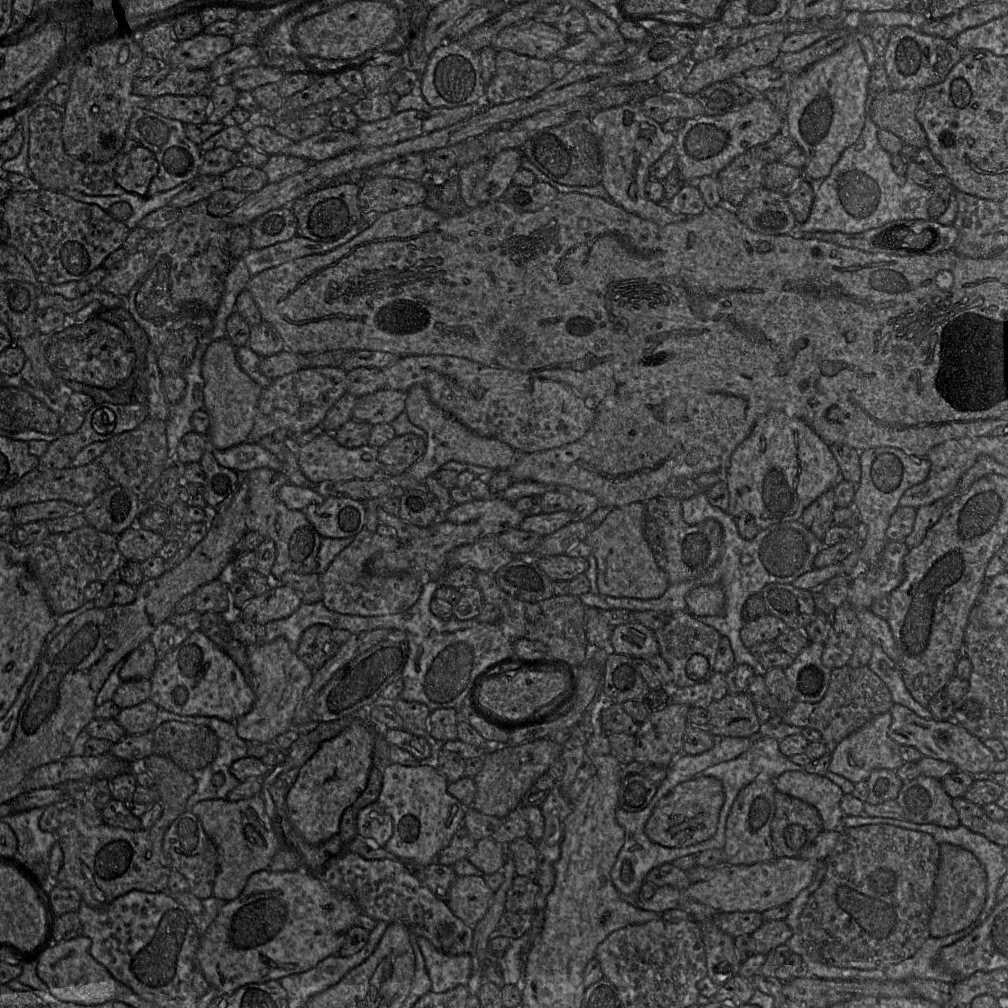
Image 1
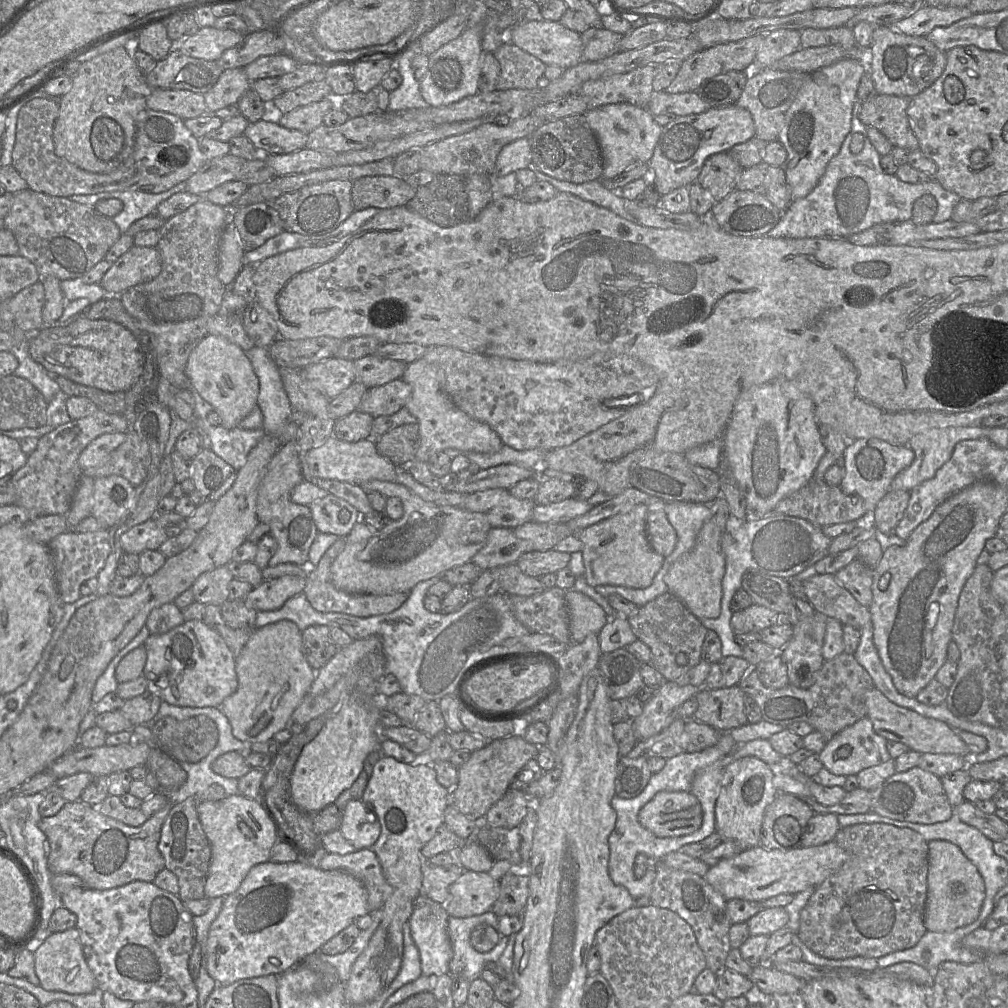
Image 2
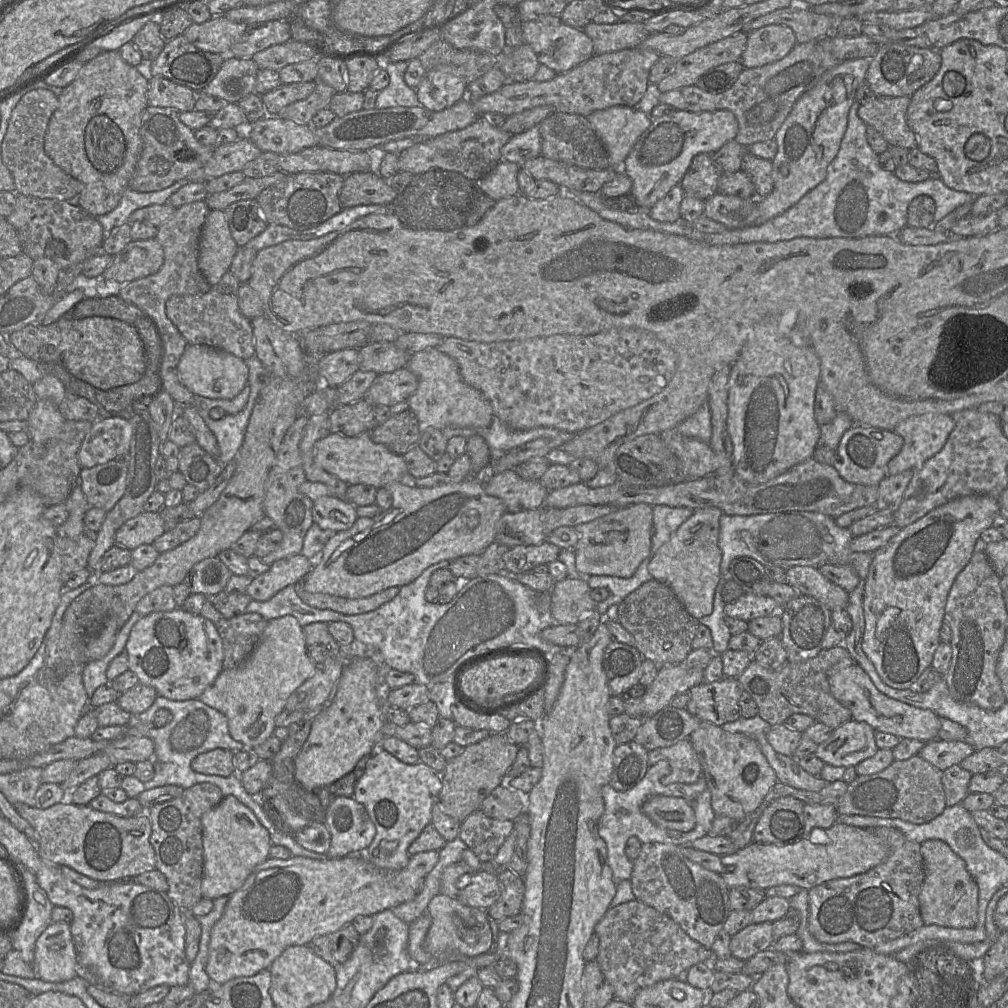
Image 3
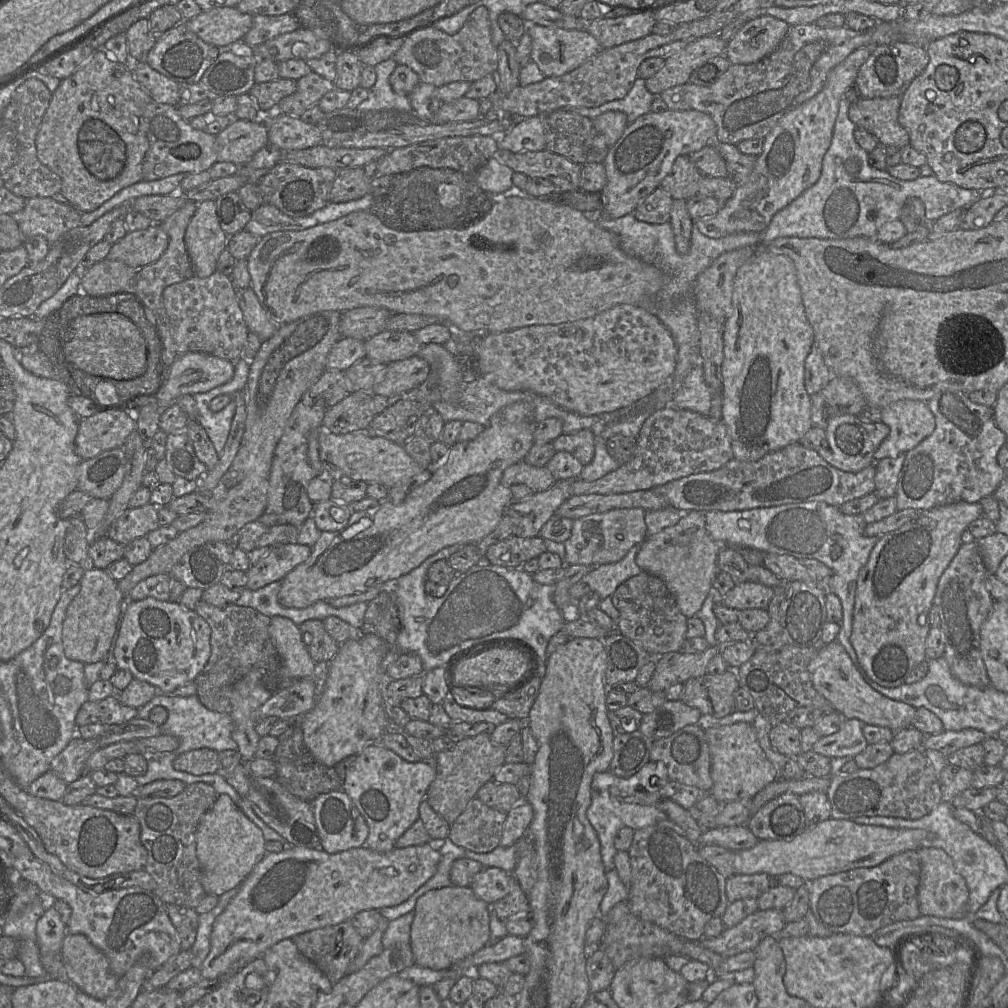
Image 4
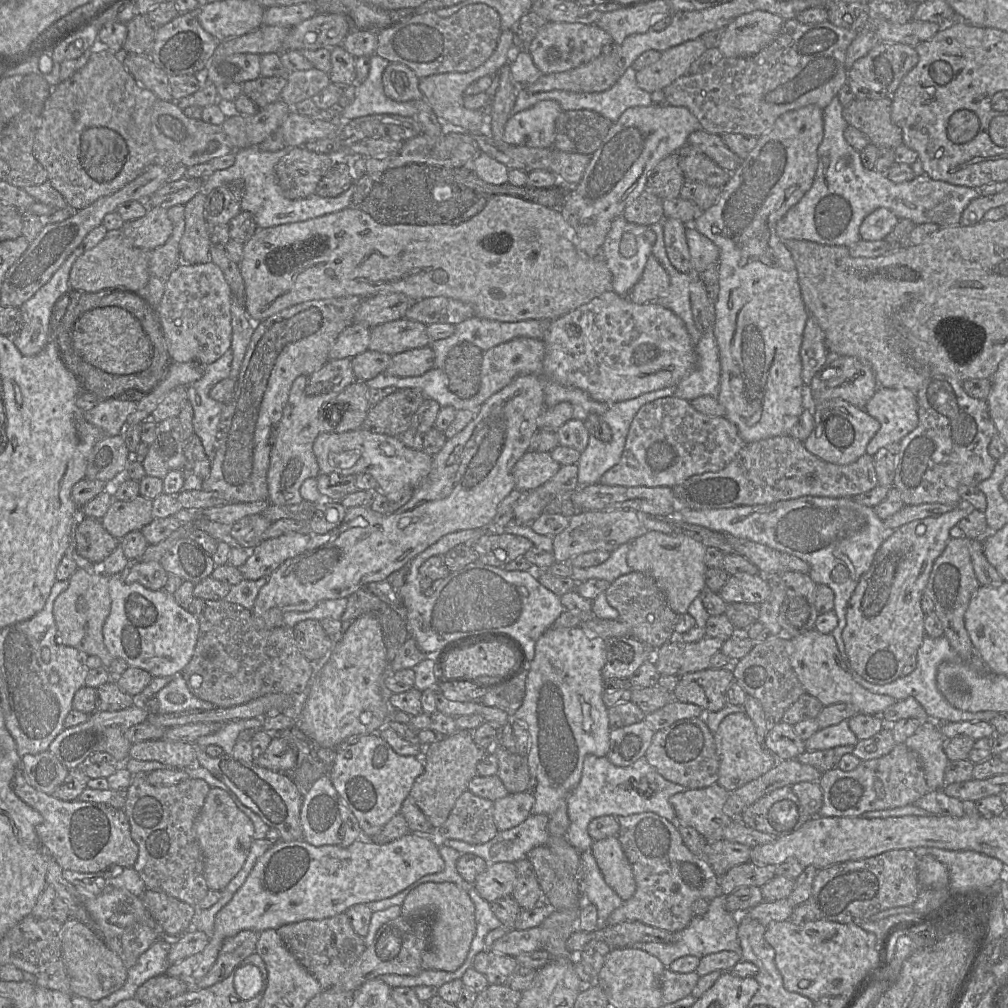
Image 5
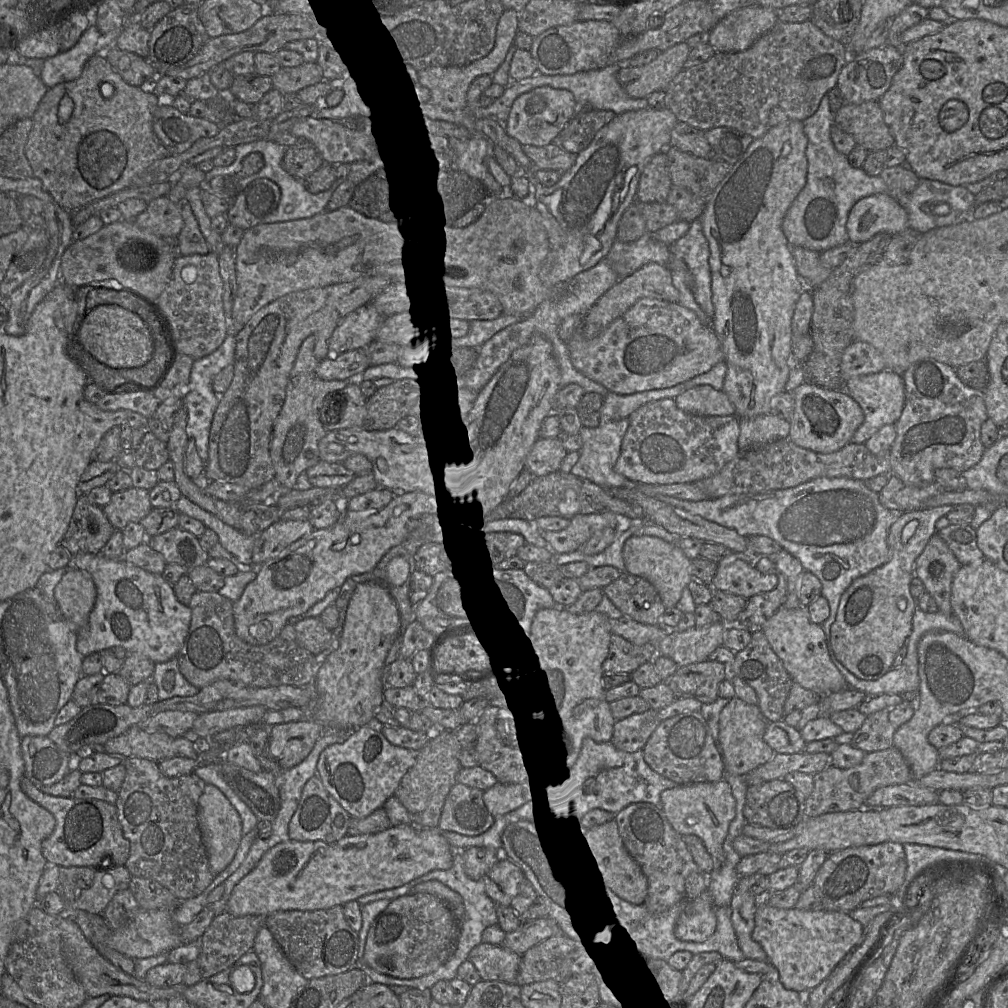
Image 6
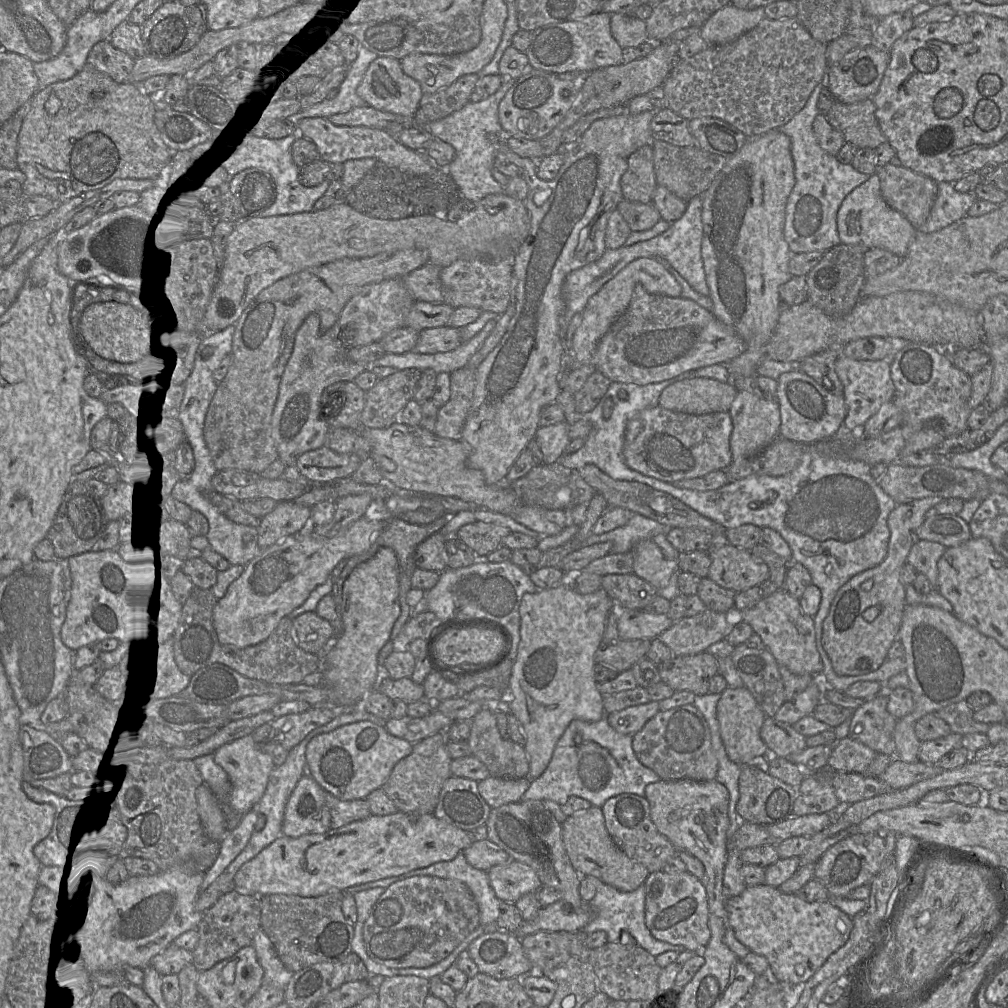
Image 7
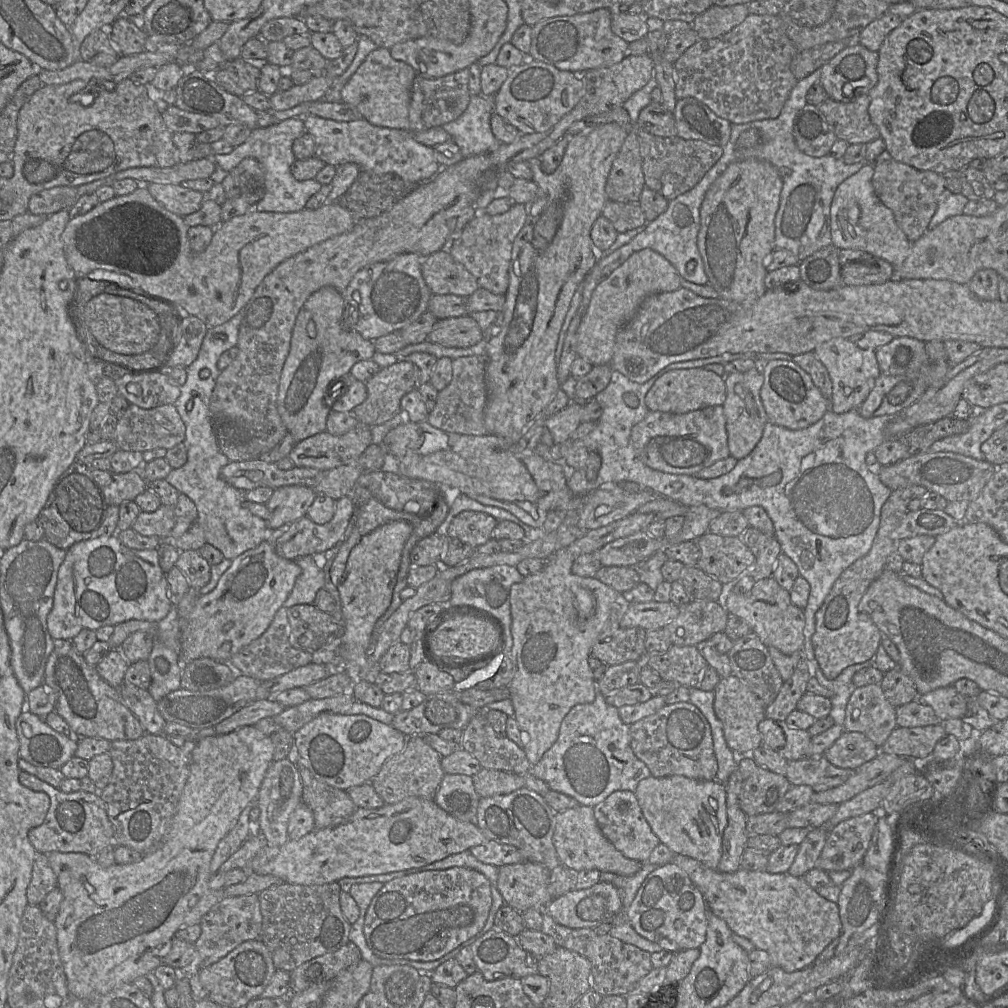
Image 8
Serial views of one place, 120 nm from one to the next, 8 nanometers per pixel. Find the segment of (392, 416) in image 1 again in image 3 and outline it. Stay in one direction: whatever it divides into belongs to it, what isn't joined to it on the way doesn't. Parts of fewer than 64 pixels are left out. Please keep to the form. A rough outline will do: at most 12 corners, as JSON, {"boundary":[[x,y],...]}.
{"boundary":[[407,367],[378,375],[362,399],[391,407],[407,401],[418,378]]}

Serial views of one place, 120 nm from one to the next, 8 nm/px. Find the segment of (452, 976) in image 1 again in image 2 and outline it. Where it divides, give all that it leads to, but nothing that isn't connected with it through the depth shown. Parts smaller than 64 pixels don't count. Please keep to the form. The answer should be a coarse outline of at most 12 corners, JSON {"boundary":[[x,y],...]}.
{"boundary":[[423,894],[408,922],[423,976],[449,974],[443,905]]}

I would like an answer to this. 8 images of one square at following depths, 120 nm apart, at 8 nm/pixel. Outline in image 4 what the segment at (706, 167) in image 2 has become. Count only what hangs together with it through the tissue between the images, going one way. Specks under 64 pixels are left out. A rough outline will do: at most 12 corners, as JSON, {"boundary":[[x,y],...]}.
{"boundary":[[689,155],[677,157],[659,188],[673,200],[698,195],[704,177]]}

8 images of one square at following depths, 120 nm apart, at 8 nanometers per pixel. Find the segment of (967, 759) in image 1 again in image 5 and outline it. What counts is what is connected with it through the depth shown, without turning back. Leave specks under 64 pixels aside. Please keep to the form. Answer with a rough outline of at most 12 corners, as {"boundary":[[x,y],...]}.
{"boundary":[[833,635],[791,639],[790,663],[823,706],[878,715],[896,703],[858,684]]}

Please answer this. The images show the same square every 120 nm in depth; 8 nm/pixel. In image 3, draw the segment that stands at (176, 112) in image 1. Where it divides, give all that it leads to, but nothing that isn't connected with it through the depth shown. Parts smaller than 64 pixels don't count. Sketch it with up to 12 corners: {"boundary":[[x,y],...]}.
{"boundary":[[149,76],[148,106],[194,110],[197,93]]}

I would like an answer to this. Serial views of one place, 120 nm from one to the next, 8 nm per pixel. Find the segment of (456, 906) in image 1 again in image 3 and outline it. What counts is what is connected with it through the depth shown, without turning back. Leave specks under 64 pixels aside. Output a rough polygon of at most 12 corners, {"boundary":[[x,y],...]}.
{"boundary":[[498,872],[460,877],[458,899],[485,910],[500,898]]}

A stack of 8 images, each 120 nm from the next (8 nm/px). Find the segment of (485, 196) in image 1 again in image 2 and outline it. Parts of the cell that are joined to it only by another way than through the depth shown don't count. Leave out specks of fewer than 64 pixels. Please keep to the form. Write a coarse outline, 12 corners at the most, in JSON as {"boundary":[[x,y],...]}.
{"boundary":[[528,138],[504,146],[493,176],[504,176],[531,165]]}

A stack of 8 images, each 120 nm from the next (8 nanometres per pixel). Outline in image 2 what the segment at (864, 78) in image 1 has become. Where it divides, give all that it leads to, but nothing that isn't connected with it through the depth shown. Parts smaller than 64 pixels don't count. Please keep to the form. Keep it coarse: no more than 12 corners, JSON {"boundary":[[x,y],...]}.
{"boundary":[[867,59],[817,69],[777,140],[793,200],[813,191],[851,130]]}

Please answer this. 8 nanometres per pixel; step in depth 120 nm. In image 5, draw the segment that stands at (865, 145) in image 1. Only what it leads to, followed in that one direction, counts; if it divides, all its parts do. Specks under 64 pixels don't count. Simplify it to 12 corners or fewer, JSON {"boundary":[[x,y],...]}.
{"boundary":[[836,97],[811,189],[780,239],[851,247],[880,207],[915,225],[960,224],[978,189],[926,174],[895,183],[844,138]]}

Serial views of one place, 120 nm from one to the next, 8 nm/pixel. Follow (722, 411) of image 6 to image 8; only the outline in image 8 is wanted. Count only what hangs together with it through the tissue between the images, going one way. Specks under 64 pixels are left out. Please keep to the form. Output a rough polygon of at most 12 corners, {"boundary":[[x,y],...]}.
{"boundary":[[706,368],[658,377],[649,411],[686,414],[723,406],[724,376]]}

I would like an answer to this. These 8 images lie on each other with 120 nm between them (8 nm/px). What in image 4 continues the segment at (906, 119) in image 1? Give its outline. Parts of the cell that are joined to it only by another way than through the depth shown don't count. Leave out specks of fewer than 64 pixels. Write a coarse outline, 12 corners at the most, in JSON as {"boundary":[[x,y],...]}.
{"boundary":[[898,96],[861,99],[849,118],[881,146],[909,145]]}

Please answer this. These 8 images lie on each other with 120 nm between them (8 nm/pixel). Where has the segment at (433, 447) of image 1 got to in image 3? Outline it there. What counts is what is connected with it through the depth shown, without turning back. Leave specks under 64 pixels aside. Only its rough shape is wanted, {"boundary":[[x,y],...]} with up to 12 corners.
{"boundary":[[437,347],[411,355],[407,403],[427,428],[485,428],[494,412]]}

